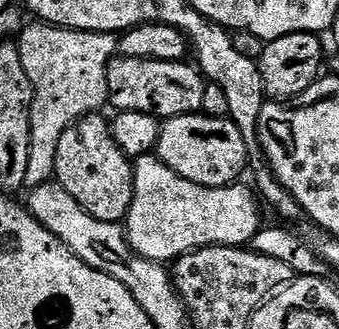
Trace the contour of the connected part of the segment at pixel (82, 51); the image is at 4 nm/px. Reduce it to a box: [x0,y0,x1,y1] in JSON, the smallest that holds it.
[18,22,118,189]

